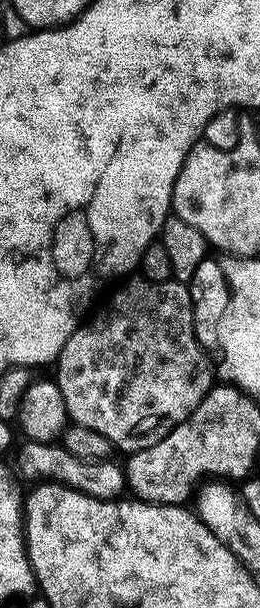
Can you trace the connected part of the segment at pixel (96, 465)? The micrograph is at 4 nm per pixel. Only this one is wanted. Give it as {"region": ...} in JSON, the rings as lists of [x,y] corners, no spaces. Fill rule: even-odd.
{"region":[[[23,440],[17,446],[18,449],[18,465],[16,469],[23,478],[24,476],[30,480],[30,483],[49,483],[51,485],[62,485],[65,489],[72,491],[80,491],[89,497],[95,497],[101,501],[113,501],[123,496],[126,489],[126,475],[121,464],[118,465],[114,459],[107,459],[105,461],[85,461],[76,455],[72,455],[72,451],[66,449],[65,444],[55,443],[49,445],[48,443],[36,443],[35,441]]]}

